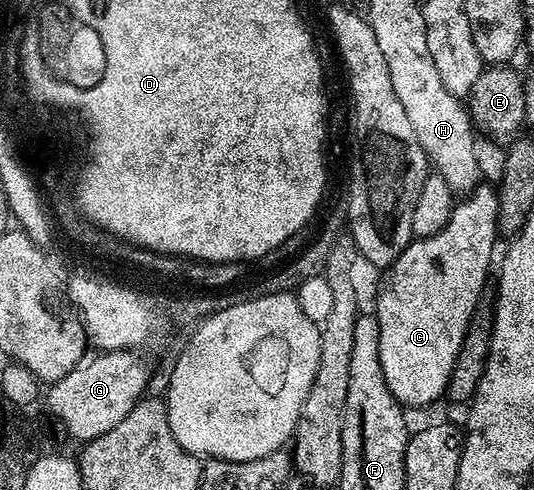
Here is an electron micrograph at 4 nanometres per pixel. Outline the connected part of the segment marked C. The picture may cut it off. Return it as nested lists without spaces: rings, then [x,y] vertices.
[[[480,183],[470,195],[456,203],[451,212],[451,221],[440,232],[429,238],[412,239],[405,251],[391,263],[390,271],[382,277],[374,314],[381,330],[381,370],[389,390],[404,406],[412,404],[419,408],[422,404],[433,403],[438,396],[446,393],[461,342],[475,309],[480,307],[479,295],[487,284],[491,251],[495,248],[497,237],[498,206],[498,191],[490,183]]]

